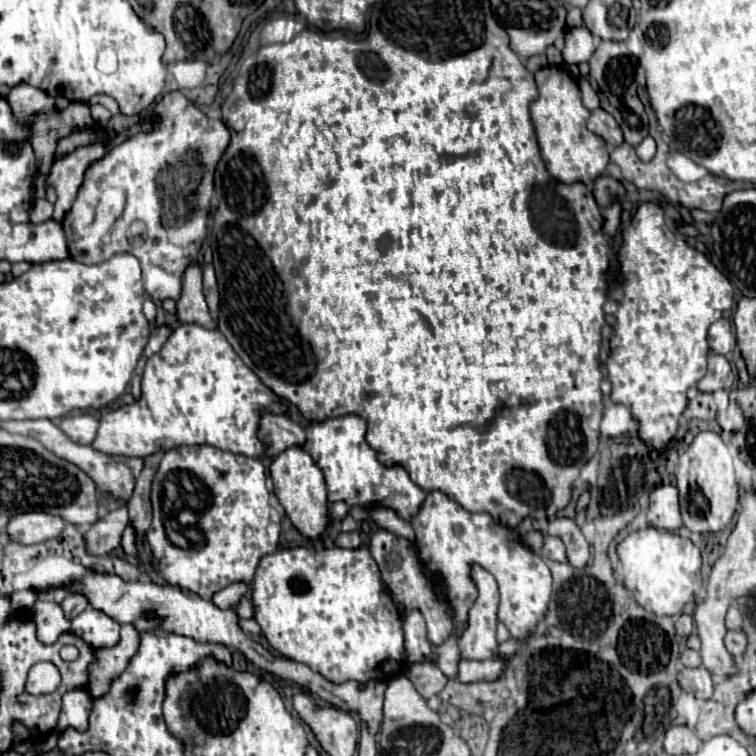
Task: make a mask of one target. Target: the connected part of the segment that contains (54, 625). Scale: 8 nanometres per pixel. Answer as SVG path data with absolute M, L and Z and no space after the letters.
M40 596L30 612L36 620L36 632L40 632L40 640L44 640L44 644L54 644L60 632L70 630L70 620L66 618L62 606L48 596Z

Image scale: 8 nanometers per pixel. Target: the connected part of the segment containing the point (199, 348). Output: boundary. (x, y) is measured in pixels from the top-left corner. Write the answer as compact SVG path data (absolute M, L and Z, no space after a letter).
M180 324L166 340L160 352L148 358L142 374L142 396L130 406L112 410L100 418L100 428L94 448L100 452L112 452L118 456L152 456L156 452L168 452L182 444L210 444L220 450L236 452L250 458L264 458L266 444L258 438L260 420L264 414L284 414L282 400L262 384L262 380L240 360L228 340L218 330L206 330L198 324Z

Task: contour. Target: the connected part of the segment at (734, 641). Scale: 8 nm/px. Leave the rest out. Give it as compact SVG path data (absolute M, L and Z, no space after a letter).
M730 630L726 634L726 648L734 658L740 658L746 650L746 634L742 630Z

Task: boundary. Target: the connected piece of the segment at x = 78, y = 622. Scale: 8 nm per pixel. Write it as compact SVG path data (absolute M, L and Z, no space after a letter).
M86 608L72 620L72 632L76 632L76 636L82 636L94 648L104 648L118 642L120 624L100 610Z

